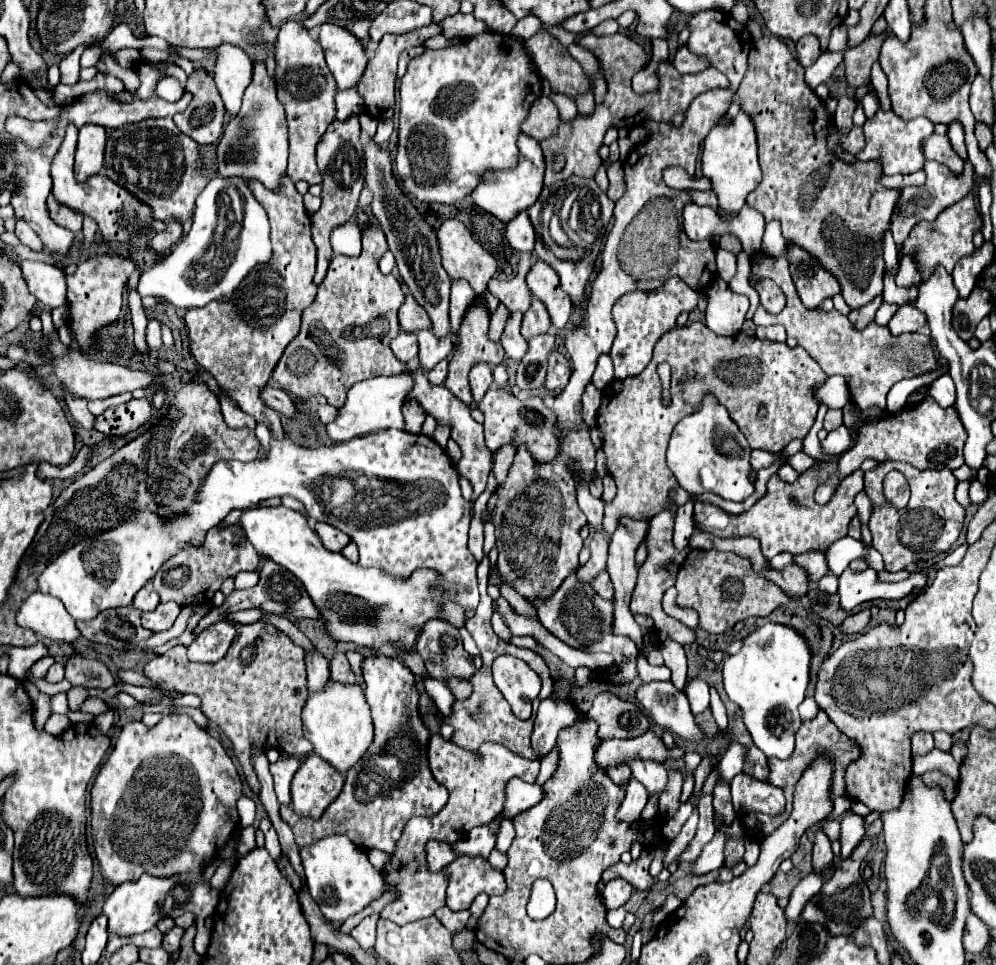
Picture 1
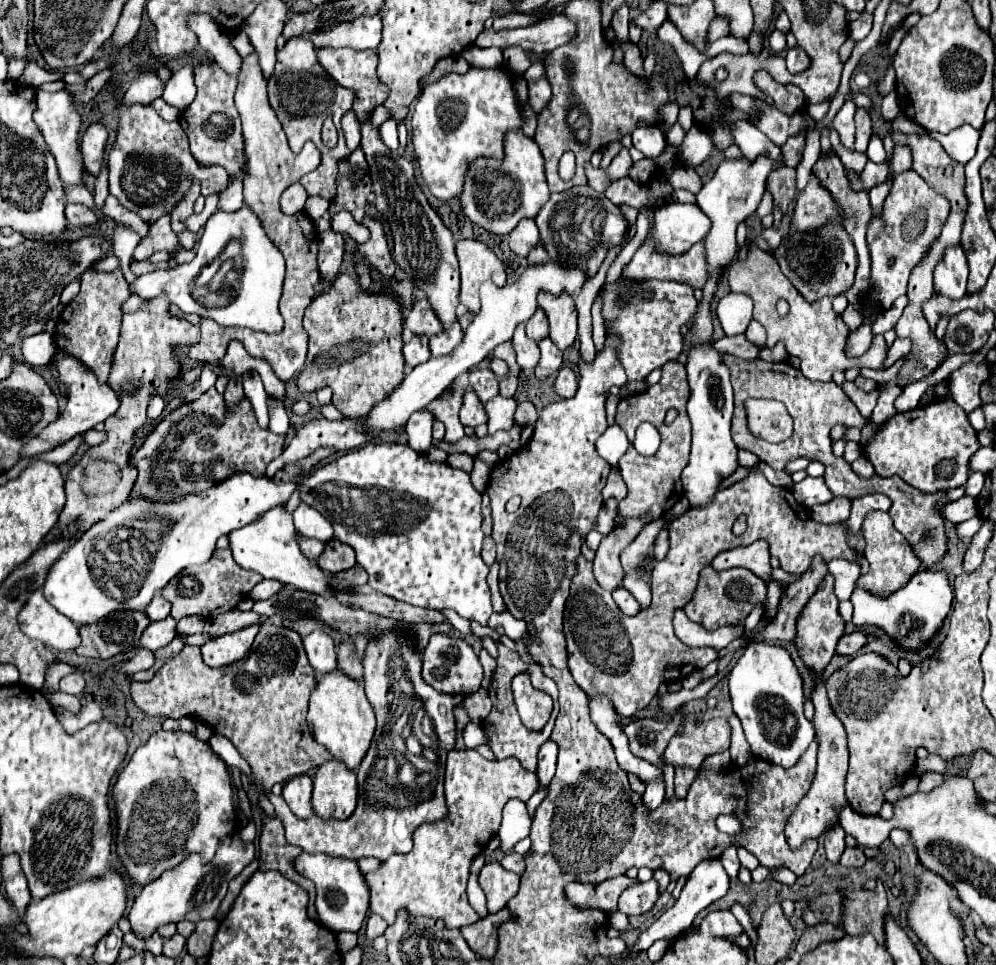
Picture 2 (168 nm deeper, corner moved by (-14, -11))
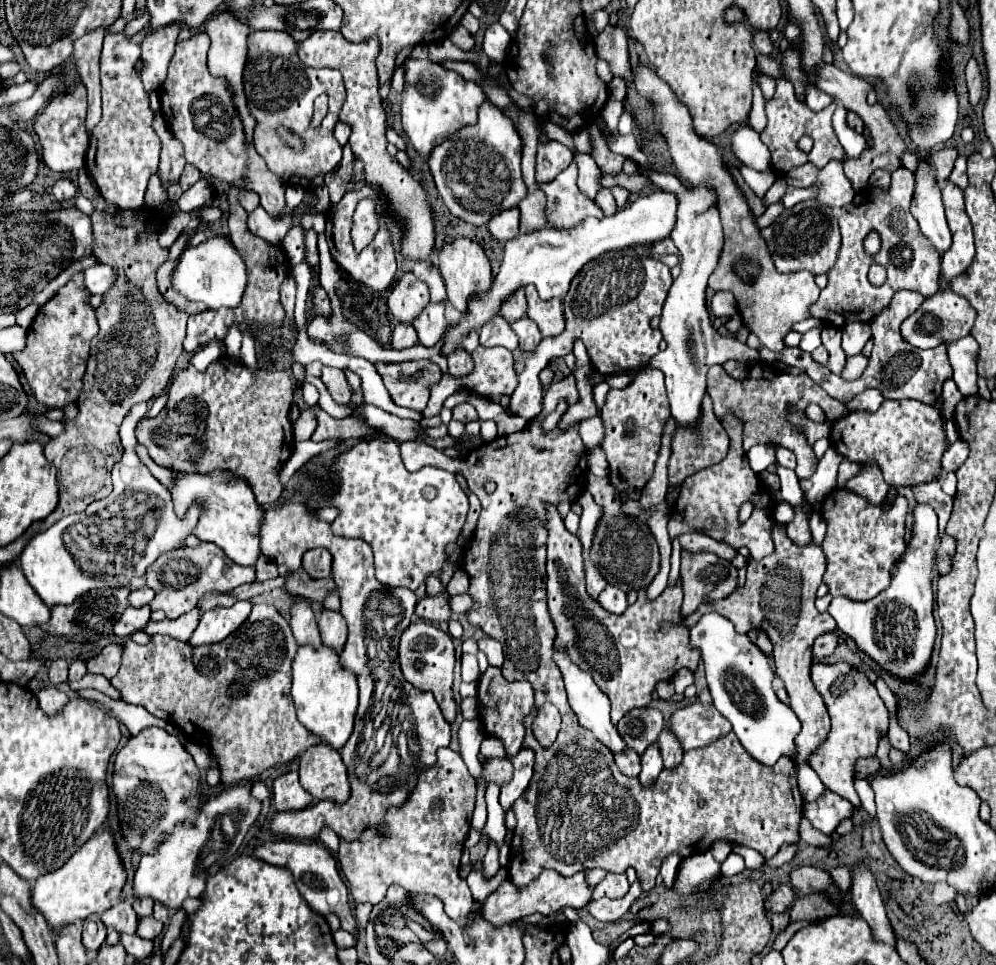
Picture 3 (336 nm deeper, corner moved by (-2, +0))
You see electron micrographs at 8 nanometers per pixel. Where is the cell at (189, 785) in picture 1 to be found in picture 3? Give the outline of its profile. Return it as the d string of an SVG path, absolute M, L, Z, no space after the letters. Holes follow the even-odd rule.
M148 727L142 729L138 735L130 737L128 743L118 751L114 759L114 773L112 773L112 789L118 799L118 817L122 823L122 833L126 843L136 853L154 853L154 849L162 843L162 837L174 831L174 825L184 819L198 817L200 809L200 769L196 767L190 753L178 743L174 735L168 735L164 729Z

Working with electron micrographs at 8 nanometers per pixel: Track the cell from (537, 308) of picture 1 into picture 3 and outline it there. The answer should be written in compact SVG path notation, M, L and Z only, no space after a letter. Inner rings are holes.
M516 289L500 307L500 315L512 323L518 321L520 317L526 315L526 297L524 297L524 289Z

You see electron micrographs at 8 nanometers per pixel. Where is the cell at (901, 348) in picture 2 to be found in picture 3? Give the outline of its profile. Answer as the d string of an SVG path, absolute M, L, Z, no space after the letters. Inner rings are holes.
M852 355L852 357L848 357L848 359L846 359L846 367L842 369L840 377L846 379L846 381L854 381L856 377L860 377L860 375L864 373L866 363L868 363L868 359L862 357L862 355Z

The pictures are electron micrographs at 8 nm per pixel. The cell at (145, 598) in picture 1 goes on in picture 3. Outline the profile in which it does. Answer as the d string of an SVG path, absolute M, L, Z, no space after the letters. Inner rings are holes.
M144 587L144 589L132 591L132 593L128 595L128 601L130 601L132 607L142 607L142 605L148 605L148 603L152 601L152 597L154 597L154 591L148 589L148 587Z

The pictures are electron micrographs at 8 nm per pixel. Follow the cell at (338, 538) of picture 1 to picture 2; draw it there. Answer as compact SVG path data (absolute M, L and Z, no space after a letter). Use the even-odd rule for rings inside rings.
M332 538L332 540L326 542L326 550L324 550L322 556L318 558L318 566L324 568L324 570L330 572L330 574L348 570L348 568L352 568L354 564L356 564L354 548L350 548L350 546L344 544L344 542L338 542L336 538Z

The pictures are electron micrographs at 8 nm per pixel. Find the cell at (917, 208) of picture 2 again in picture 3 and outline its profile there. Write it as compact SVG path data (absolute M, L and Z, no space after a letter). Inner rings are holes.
M896 169L892 173L892 185L888 193L880 189L862 189L854 199L842 207L840 211L840 235L842 245L838 251L836 265L828 273L828 285L820 291L820 297L814 305L810 305L808 313L814 319L822 319L832 327L846 327L848 323L860 321L870 323L876 315L880 315L886 305L890 305L892 295L898 289L914 289L924 297L932 297L938 291L938 275L940 275L940 255L938 251L922 237L918 223L910 213L910 201L914 193L914 175L908 169ZM870 231L880 235L882 247L872 255L864 255L864 239ZM872 263L880 263L888 271L888 279L884 285L874 287L868 281L868 267Z

